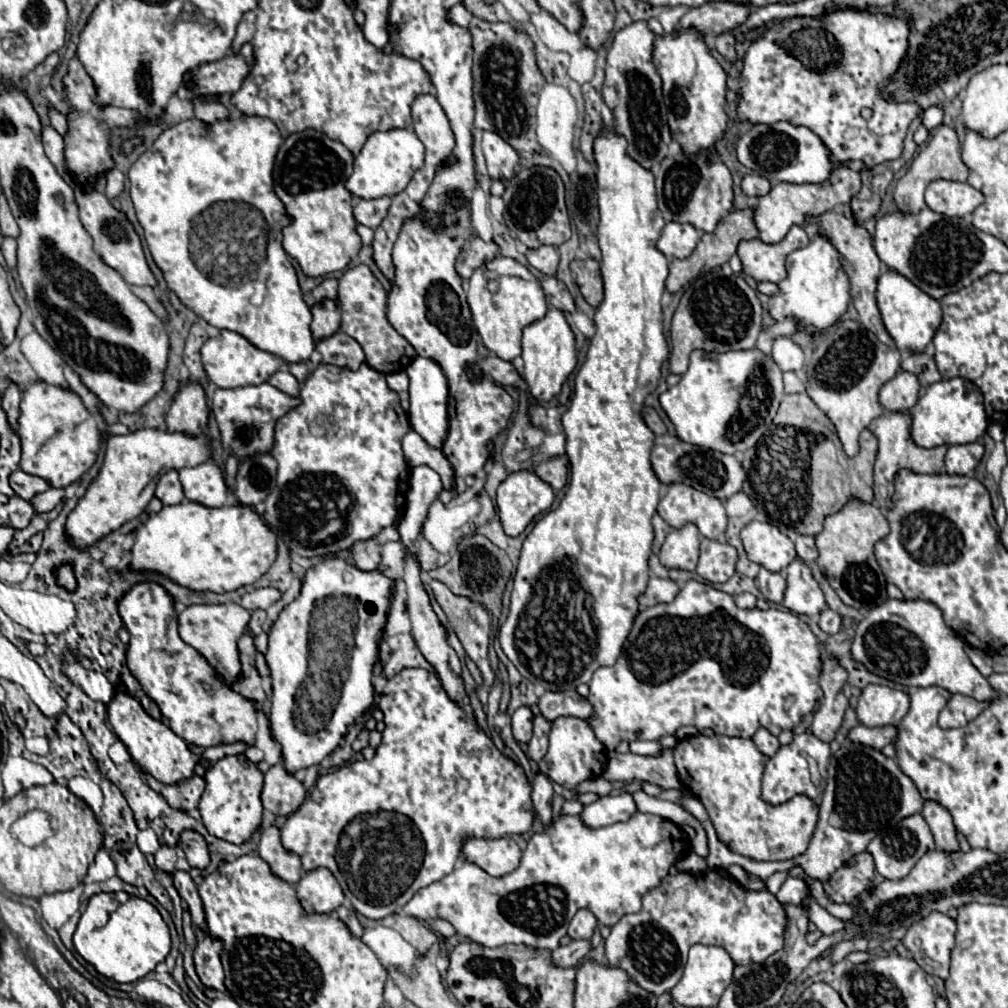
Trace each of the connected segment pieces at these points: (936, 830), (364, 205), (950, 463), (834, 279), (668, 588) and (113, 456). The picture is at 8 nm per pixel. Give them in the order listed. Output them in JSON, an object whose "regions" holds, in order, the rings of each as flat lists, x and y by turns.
{"regions":[[[925,800,921,814,923,814,923,818,927,820,927,824,929,824,931,832,933,832,937,848,943,848,943,850,955,850,955,848,959,848,957,838,955,838,957,832,955,832,951,814,939,802]],[[389,196,375,198,375,200,357,200,353,212,355,212,355,218,359,224,375,230,383,222,383,218,387,216,389,204,391,204]],[[955,444,945,454,945,468,949,474,971,474,983,456,983,444]],[[817,234,811,238,811,242,805,248,799,248,787,256,787,278,779,282,781,292,777,296,769,298,769,314,777,322,781,322,787,316,795,316,801,320,801,328,795,336,791,336,799,346,807,348,811,344,809,334,805,328,813,324,815,328,823,330,831,326,833,322,841,320,841,316,847,310,849,304,849,278,841,266,839,252,831,244,831,240,823,234]],[[651,576,647,590,637,598,641,608,649,608,655,604,669,603,679,592,679,584,671,578,659,578,659,576]],[[145,428,125,436,107,436,105,460,101,464,97,478,87,488,85,496,79,498,75,510,67,516,67,522,65,522,67,540,79,550,99,542,109,532,121,528,125,522,137,516,139,510,133,508,133,502,137,502,137,496,141,494,141,490,163,468,181,470,185,466,197,466,209,458,211,458,211,438,207,434,187,436,181,432,169,434,169,430]]]}

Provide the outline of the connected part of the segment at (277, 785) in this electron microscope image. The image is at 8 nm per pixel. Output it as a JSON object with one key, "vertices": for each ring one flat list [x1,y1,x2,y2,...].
{"vertices":[[275,764,265,774,265,786,261,792,263,806,275,816,289,816,305,800,307,790,303,784,289,774,283,764]]}

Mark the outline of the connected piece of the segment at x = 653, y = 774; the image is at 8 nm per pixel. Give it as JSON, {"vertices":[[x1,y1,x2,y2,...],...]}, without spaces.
{"vertices":[[663,748,657,756,639,756,633,752,609,752,609,764,603,772,605,780,649,780,661,788,677,788,679,778,673,764,673,748]]}

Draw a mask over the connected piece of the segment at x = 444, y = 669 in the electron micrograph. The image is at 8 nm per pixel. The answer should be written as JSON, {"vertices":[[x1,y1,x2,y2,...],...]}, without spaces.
{"vertices":[[407,554,405,556,405,568,403,568,403,582,407,586,407,594,409,594,409,600,407,600,407,612,409,612,409,618,411,618,411,624,413,624,413,638,419,646,419,650,423,652,423,656,427,658,427,662,437,670,437,676,439,680,443,682,443,688,447,690,447,694,461,702,463,694,465,694,465,686,463,686,463,680,461,680,461,664,459,664,459,658,455,654,455,650,449,646,447,642,447,634,445,634,445,628,441,626,441,622,437,620,435,612,431,610,431,604,429,604,429,596,419,580,419,562,413,558,413,554]]}

